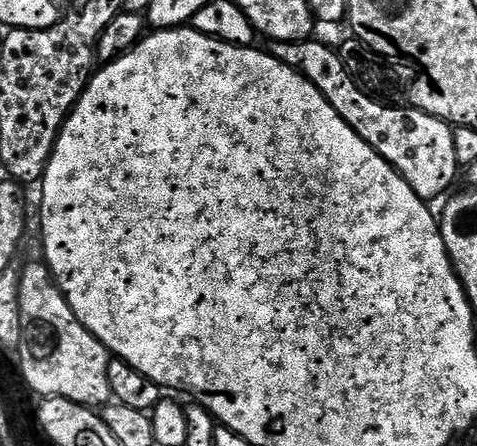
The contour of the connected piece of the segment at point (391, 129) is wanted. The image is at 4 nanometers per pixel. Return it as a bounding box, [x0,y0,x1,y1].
[267,41,459,200]

